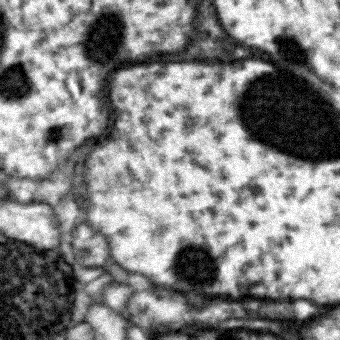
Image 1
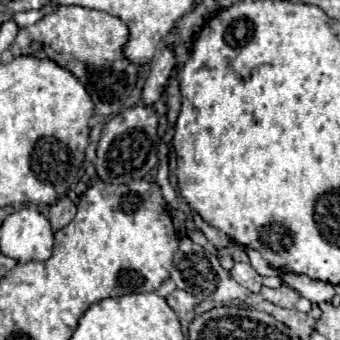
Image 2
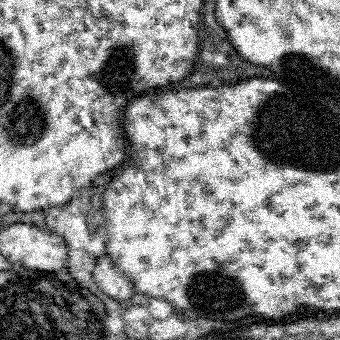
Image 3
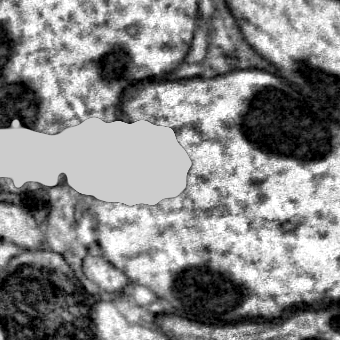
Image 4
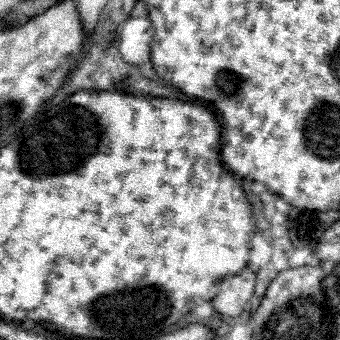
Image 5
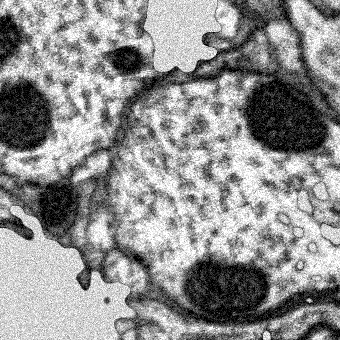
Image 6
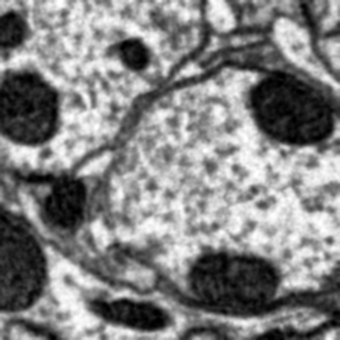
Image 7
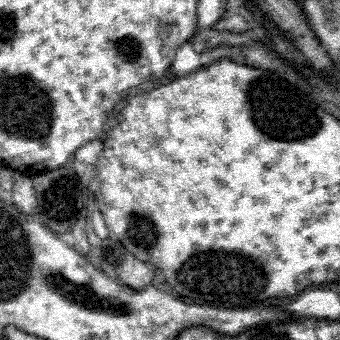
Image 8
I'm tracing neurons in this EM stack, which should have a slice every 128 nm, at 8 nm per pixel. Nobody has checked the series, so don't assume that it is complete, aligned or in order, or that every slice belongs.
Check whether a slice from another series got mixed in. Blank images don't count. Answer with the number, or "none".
2

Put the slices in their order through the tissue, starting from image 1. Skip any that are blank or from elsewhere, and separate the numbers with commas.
1, 3, 4, 5, 6, 7, 8

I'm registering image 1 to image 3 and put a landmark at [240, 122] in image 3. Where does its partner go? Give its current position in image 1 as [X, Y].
[227, 101]

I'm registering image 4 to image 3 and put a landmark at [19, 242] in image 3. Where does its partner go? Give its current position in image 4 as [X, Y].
[9, 227]

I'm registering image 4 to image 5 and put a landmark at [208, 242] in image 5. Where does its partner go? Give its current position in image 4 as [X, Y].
[136, 223]

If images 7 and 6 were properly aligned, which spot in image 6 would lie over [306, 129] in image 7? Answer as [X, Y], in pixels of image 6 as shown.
[297, 138]

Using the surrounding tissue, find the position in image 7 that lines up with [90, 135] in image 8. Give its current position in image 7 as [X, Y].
[100, 142]

